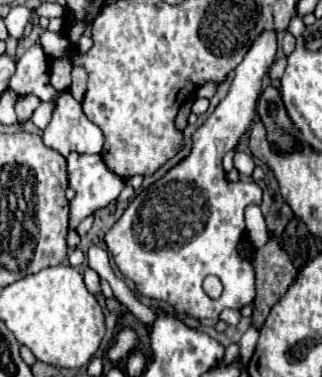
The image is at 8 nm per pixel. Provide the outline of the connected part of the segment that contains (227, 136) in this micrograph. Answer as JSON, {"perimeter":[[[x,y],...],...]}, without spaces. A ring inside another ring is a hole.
{"perimeter":[[[277,31],[259,33],[259,37],[253,41],[249,51],[245,53],[243,61],[237,65],[227,97],[215,107],[215,111],[205,119],[205,123],[197,127],[197,131],[193,133],[189,155],[183,161],[179,161],[175,167],[171,167],[159,181],[155,181],[151,187],[139,193],[129,203],[121,219],[105,235],[105,243],[119,271],[135,283],[137,291],[143,297],[169,303],[175,309],[175,315],[183,313],[193,319],[217,319],[223,309],[227,307],[243,309],[255,299],[255,269],[253,269],[251,259],[239,253],[237,245],[245,239],[245,233],[247,233],[245,215],[243,215],[245,207],[261,205],[263,191],[254,181],[231,183],[227,179],[221,159],[227,151],[237,147],[239,139],[249,129],[255,117],[255,103],[261,93],[261,79],[267,73],[267,69],[273,65],[275,53],[277,53]],[[207,275],[217,275],[221,279],[223,293],[219,299],[211,299],[203,291],[203,279]]]}

